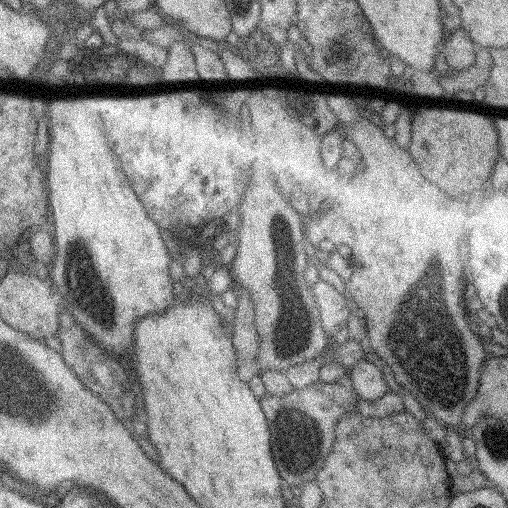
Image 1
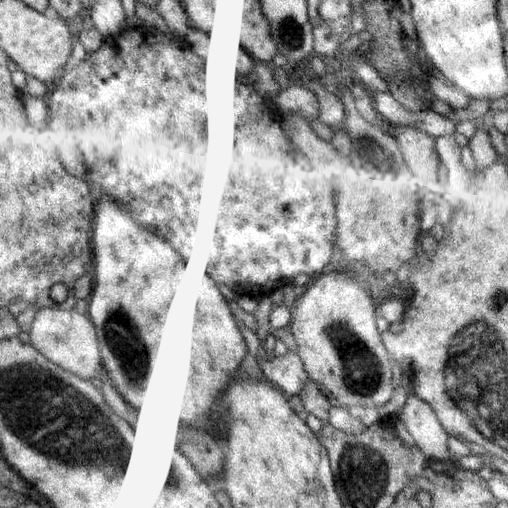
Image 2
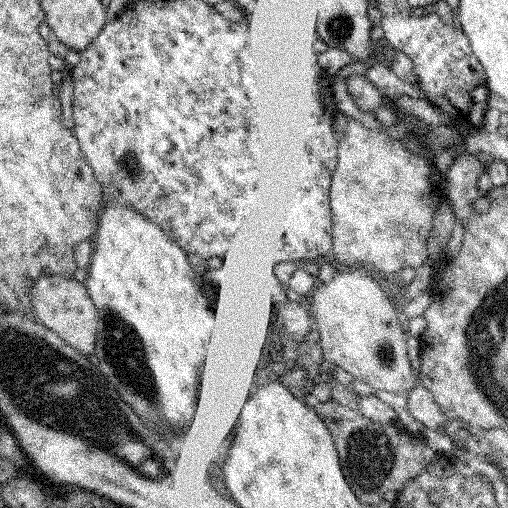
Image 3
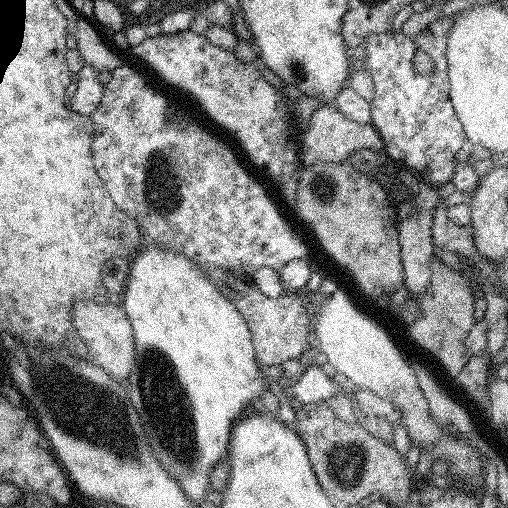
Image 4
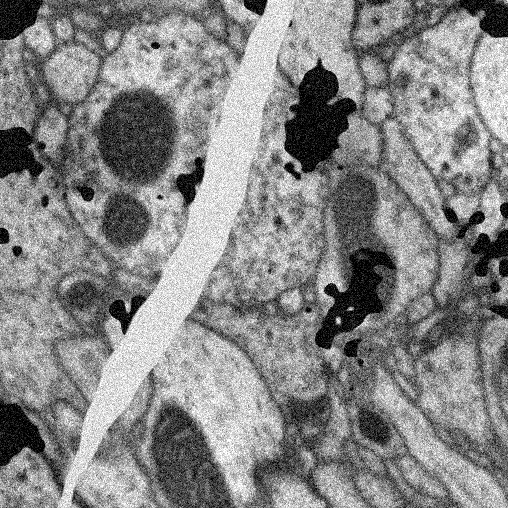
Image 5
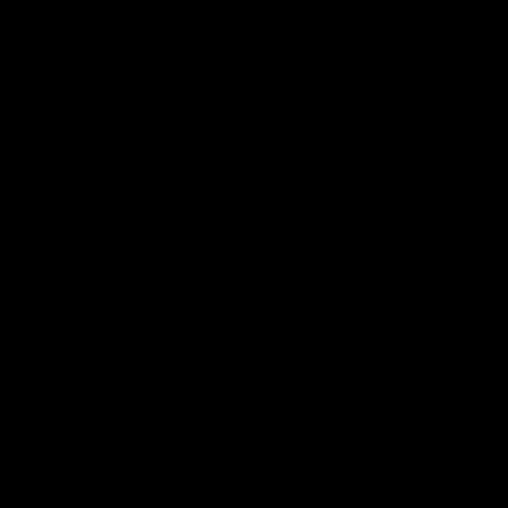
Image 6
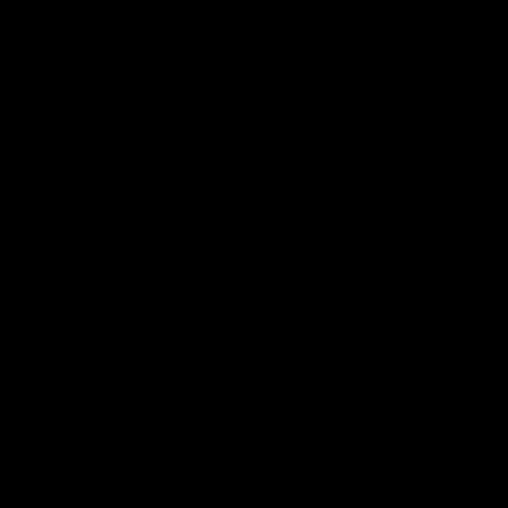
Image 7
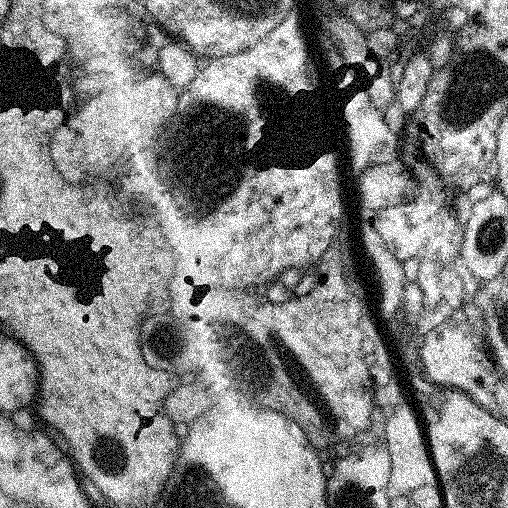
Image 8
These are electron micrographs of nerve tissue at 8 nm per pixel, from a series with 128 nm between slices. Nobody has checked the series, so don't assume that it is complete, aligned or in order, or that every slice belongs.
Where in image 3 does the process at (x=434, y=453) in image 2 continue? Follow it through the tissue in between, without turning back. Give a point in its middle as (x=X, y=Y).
(x=421, y=405)

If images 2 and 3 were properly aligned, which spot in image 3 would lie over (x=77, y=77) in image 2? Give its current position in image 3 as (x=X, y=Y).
(x=103, y=41)

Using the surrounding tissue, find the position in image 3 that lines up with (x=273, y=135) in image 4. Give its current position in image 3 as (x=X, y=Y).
(x=320, y=106)

